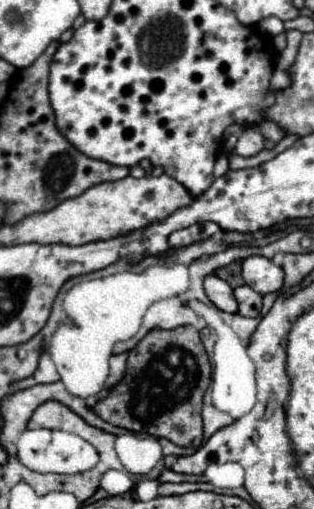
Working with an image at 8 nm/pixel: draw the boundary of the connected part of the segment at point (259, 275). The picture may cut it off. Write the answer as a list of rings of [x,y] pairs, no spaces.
[[[254,255],[242,261],[242,277],[246,285],[250,285],[254,291],[266,295],[282,287],[284,271],[278,265],[274,265],[270,259],[262,255]]]

